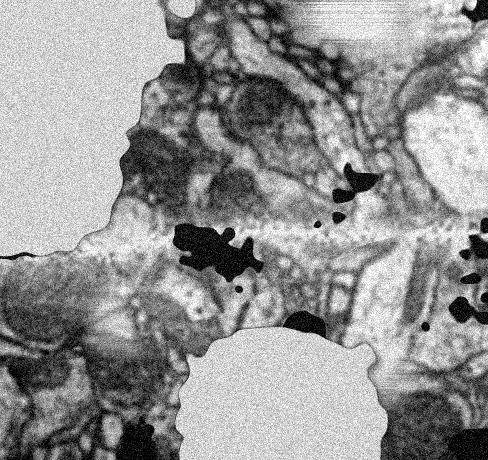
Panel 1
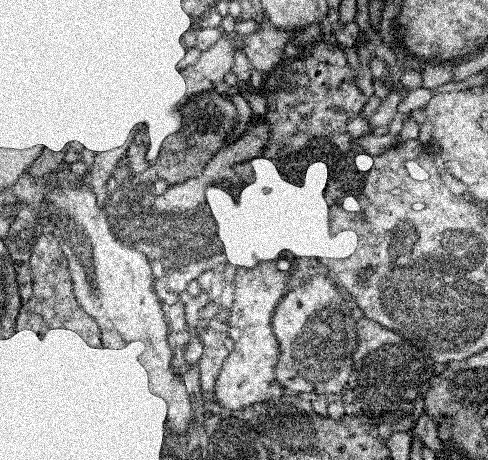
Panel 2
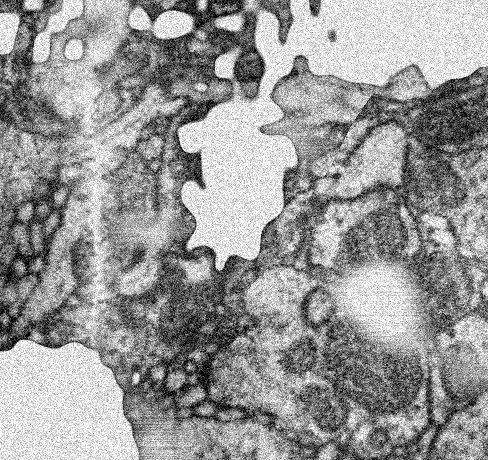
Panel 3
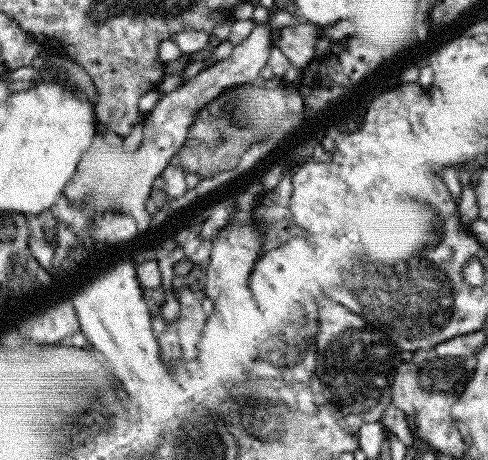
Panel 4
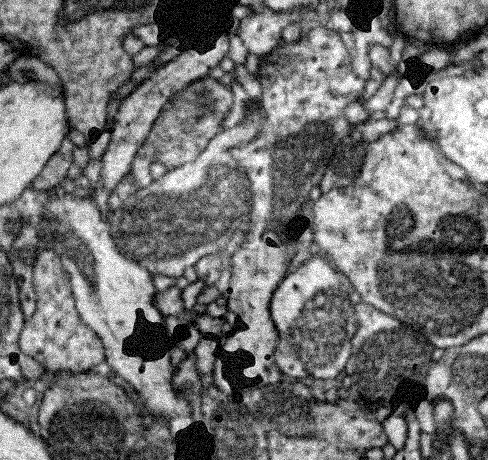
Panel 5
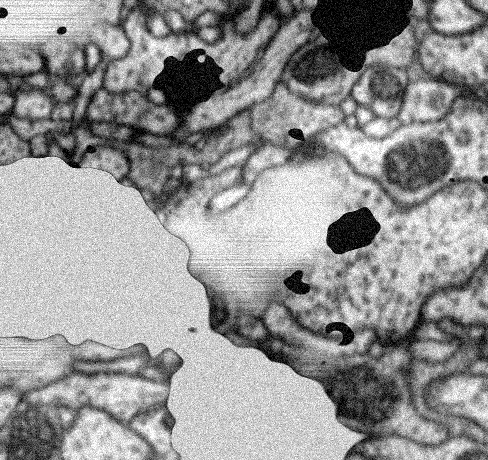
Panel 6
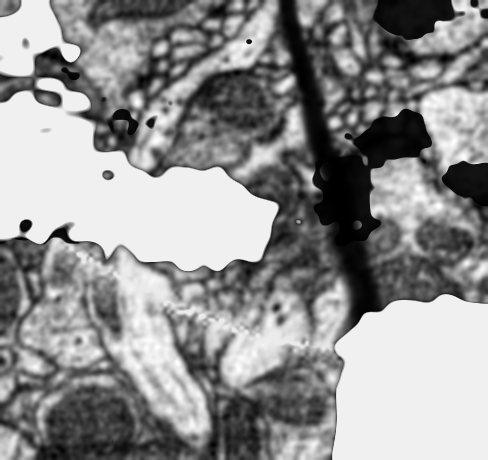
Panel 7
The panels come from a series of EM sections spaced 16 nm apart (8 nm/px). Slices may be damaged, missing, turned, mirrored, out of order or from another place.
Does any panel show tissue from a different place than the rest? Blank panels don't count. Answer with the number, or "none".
6

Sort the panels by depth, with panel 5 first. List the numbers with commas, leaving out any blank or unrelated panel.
5, 2, 4, 1, 3, 7

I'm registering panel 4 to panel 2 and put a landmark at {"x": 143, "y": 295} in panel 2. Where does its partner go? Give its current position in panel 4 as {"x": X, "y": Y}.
{"x": 122, "y": 279}

